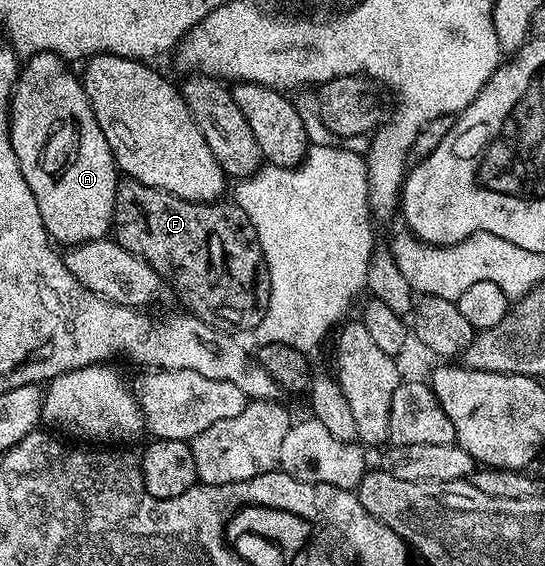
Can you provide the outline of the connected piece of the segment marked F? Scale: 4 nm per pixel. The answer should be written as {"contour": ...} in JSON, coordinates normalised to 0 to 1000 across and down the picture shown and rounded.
{"contour":[[[228,314],[213,327],[213,369],[206,373],[206,392],[209,398],[209,422],[215,431],[222,431],[239,449],[259,452],[273,470],[292,484],[295,496],[316,500],[316,509],[323,514],[323,523],[339,537],[343,549],[360,558],[371,569],[393,576],[402,587],[420,590],[442,590],[440,587],[461,588],[475,571],[481,569],[483,557],[488,555],[492,528],[497,519],[495,484],[490,466],[484,461],[481,435],[475,433],[473,413],[468,412],[466,399],[461,398],[459,385],[451,375],[439,367],[431,357],[361,357],[356,353],[336,353],[305,336],[290,336],[283,329],[268,329],[261,322],[240,314]]]}

